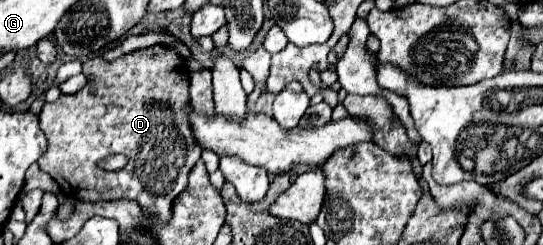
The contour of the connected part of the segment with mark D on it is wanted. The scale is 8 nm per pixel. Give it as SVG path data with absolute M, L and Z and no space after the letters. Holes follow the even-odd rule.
M151 46L151 48L143 48L143 50L135 50L131 54L125 54L113 62L105 62L101 58L89 58L83 62L83 74L87 76L87 86L83 90L79 90L77 94L61 94L59 100L55 100L53 104L45 104L41 114L39 114L39 120L41 120L41 130L45 132L47 136L47 150L45 154L37 160L39 168L43 172L47 172L61 188L63 196L67 198L73 198L73 200L119 200L119 198L129 198L129 200L137 200L149 214L161 218L161 220L169 220L169 214L171 214L171 204L173 200L185 190L187 186L187 174L191 172L191 168L195 166L195 162L201 158L201 148L199 144L195 142L193 138L193 130L191 130L191 124L189 124L189 118L187 118L187 112L191 108L191 98L189 98L189 70L187 70L187 62L173 54L173 58L165 58L165 46ZM111 154L123 154L127 156L127 166L123 170L117 170L117 172L109 172L109 170L103 170L99 166L101 160L109 158Z

